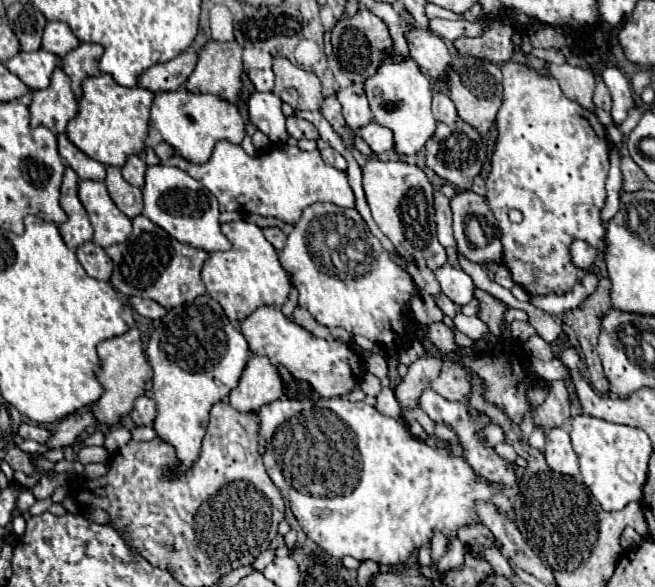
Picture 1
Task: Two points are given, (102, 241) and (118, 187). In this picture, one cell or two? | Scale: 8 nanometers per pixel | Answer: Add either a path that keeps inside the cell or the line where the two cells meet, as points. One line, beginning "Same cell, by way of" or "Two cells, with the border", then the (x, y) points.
Two cells, with the border (104, 181), (113, 203), (132, 220)

